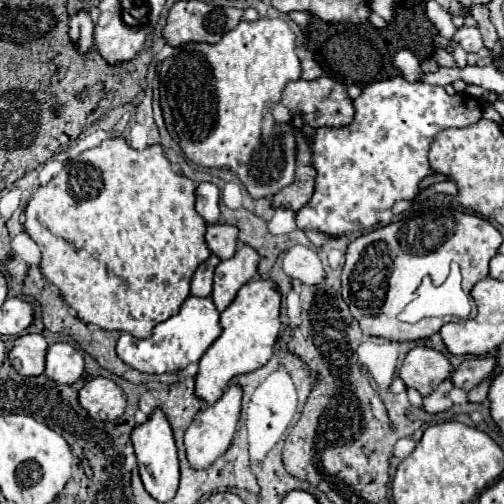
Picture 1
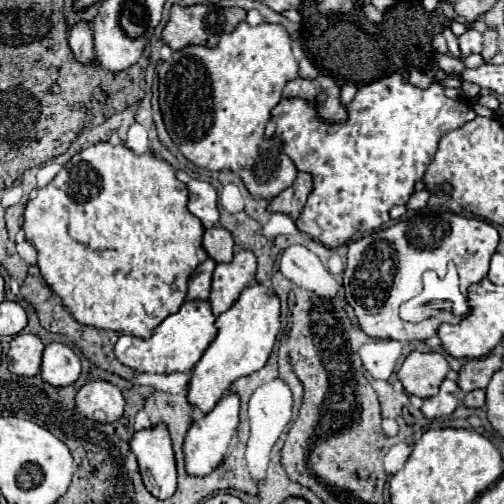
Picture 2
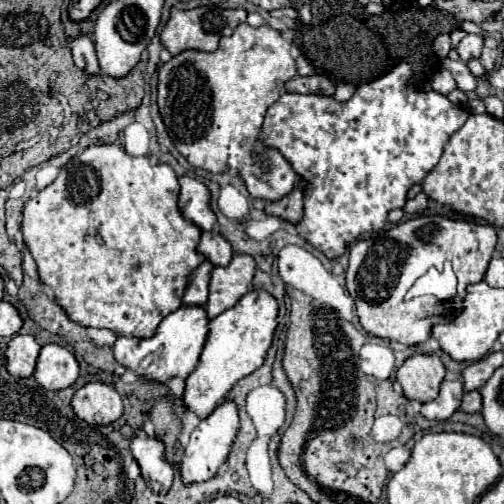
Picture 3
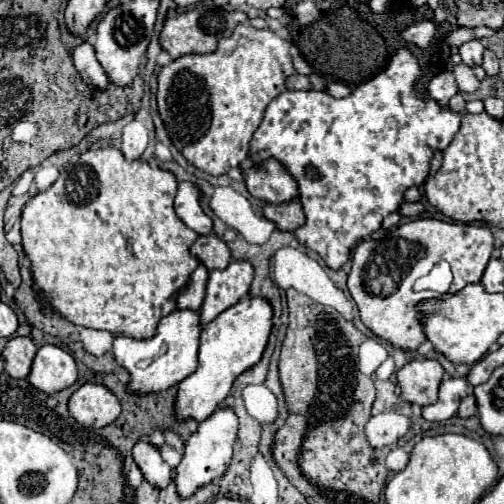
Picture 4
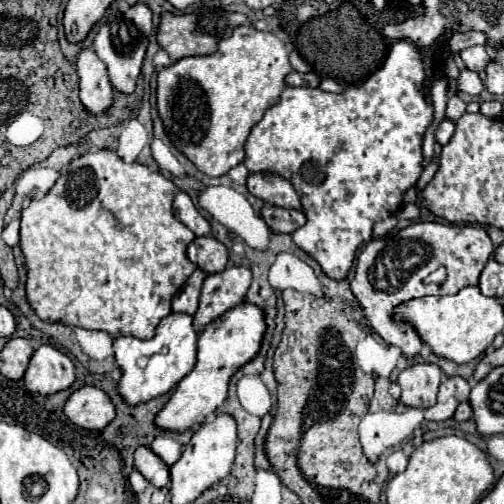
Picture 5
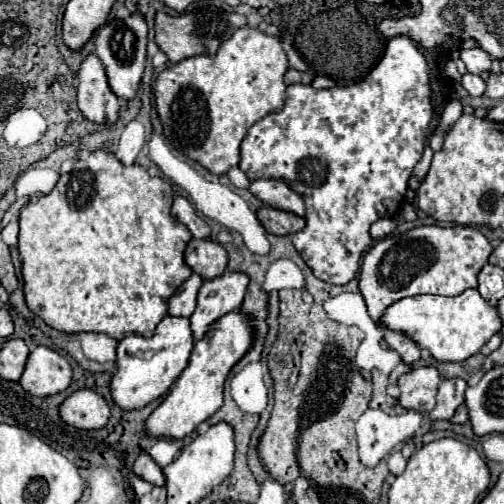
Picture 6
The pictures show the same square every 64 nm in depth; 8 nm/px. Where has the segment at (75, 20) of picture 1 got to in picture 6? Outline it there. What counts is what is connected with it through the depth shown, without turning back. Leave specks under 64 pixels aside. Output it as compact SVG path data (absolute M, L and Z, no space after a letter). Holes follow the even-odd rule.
M90 54L78 72L78 108L94 124L114 124L120 112L118 96L108 88L106 72L98 56Z

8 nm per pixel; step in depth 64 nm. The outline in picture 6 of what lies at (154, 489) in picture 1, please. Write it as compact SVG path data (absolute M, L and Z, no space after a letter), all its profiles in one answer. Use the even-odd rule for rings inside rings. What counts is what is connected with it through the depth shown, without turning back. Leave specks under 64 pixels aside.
M142 452L142 454L136 458L136 462L134 462L134 474L140 476L142 480L154 484L154 486L162 486L162 484L164 484L164 474L162 474L162 470L156 466L156 462L154 462L146 452Z

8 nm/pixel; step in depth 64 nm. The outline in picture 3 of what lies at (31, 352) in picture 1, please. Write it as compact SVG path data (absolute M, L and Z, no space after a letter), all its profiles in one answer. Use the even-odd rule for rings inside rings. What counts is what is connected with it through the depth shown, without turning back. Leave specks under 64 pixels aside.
M20 334L12 336L4 352L8 372L18 378L32 376L36 368L38 352L40 352L40 344L34 340L34 336L20 336Z

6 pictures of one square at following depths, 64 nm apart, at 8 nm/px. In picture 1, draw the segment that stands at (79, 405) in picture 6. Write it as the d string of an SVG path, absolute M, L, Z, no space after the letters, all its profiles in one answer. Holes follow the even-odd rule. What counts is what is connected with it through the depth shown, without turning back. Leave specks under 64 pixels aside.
M94 378L80 390L80 406L96 420L112 422L124 414L126 398L120 386L108 378Z

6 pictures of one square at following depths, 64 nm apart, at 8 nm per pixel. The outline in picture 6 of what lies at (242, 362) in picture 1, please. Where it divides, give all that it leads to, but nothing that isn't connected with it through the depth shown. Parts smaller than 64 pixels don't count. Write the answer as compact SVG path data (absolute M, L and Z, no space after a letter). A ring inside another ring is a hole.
M236 310L212 324L208 334L194 344L188 366L182 370L172 390L164 398L164 402L148 416L146 434L160 438L168 436L174 440L182 440L196 430L196 426L208 420L222 406L222 386L230 372L230 368L248 352L252 346L252 328L248 328L248 316Z

